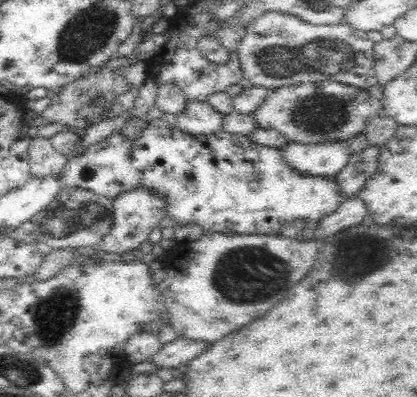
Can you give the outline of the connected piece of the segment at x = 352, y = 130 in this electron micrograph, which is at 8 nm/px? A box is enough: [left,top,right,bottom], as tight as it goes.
[253,81,380,144]

